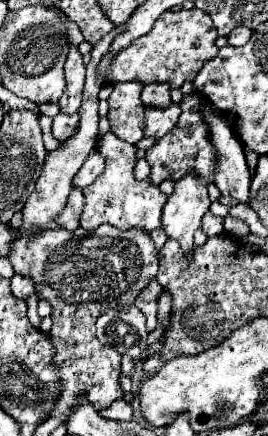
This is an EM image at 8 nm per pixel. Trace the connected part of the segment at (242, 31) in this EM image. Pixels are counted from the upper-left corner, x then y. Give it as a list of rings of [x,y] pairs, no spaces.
[[[236,27],[232,29],[232,33],[228,35],[228,45],[234,45],[234,47],[240,47],[240,45],[246,45],[248,39],[250,39],[252,31],[248,27]]]

